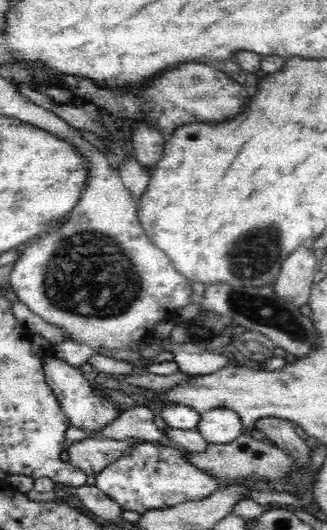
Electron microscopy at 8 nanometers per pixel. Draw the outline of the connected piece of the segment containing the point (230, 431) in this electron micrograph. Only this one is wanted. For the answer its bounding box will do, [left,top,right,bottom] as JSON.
[197,408,244,444]

